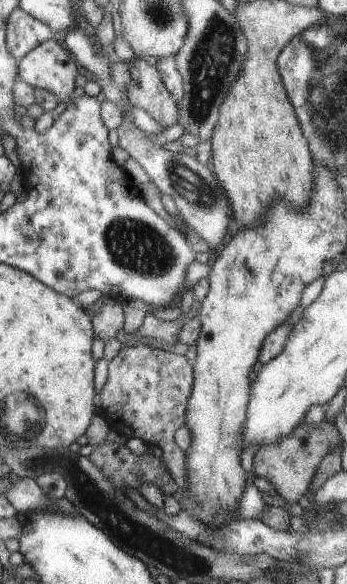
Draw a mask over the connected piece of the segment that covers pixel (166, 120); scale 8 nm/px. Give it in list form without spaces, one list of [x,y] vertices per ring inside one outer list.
[[[134,57],[127,64],[131,79],[120,90],[130,105],[145,110],[163,129],[175,125],[180,119],[180,106],[169,93],[154,62]]]

